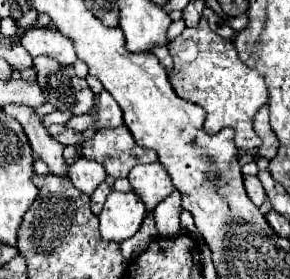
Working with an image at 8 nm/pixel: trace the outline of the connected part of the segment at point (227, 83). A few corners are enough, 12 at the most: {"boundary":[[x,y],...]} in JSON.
{"boundary":[[206,18],[168,44],[170,84],[206,110],[204,130],[230,126],[240,150],[268,102],[264,78]]}

